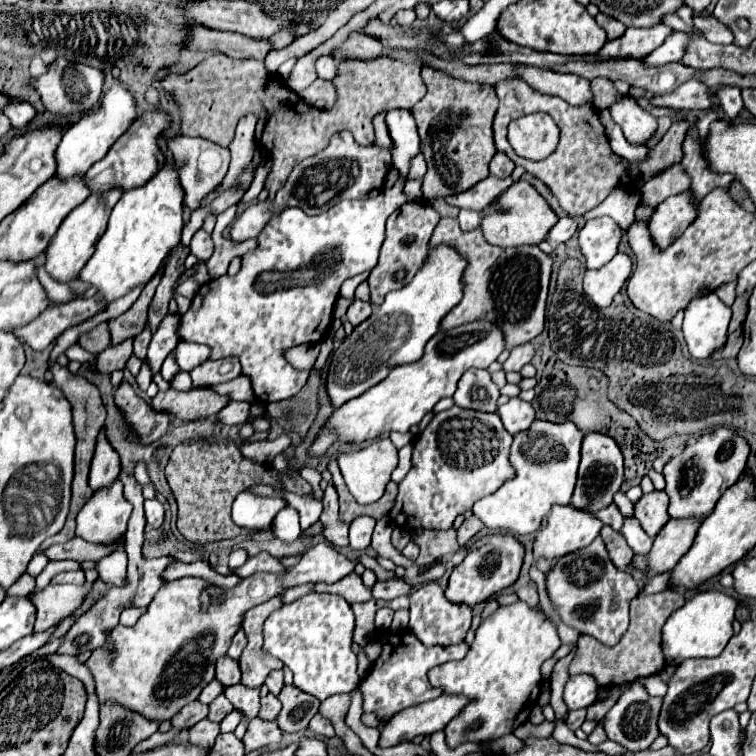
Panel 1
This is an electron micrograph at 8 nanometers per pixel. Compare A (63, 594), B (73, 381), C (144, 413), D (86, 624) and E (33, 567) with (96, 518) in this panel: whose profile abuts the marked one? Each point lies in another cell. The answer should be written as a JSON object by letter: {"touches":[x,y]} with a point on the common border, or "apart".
{"A":"apart","B":{"touches":[78,511]},"C":"apart","D":{"touches":[128,501]},"E":"apart"}

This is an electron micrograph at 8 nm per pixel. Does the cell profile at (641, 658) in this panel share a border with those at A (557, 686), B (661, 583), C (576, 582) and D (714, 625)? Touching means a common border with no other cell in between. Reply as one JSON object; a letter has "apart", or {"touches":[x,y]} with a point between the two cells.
{"A":{"touches":[572,659]},"B":{"touches":[654,593]},"C":{"touches":[621,635]},"D":{"touches":[662,628]}}

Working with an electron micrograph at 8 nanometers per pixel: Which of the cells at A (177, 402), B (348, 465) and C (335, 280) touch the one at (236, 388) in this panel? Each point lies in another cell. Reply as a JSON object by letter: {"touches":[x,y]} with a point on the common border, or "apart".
{"A":{"touches":[222,394]},"B":"apart","C":{"touches":[251,385]}}

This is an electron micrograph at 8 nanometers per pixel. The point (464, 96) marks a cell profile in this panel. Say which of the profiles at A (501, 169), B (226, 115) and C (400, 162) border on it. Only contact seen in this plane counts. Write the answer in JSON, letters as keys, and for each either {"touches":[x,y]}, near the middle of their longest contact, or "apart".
{"A":{"touches":[490,162]},"B":{"touches":[425,87]},"C":{"touches":[416,128]}}

